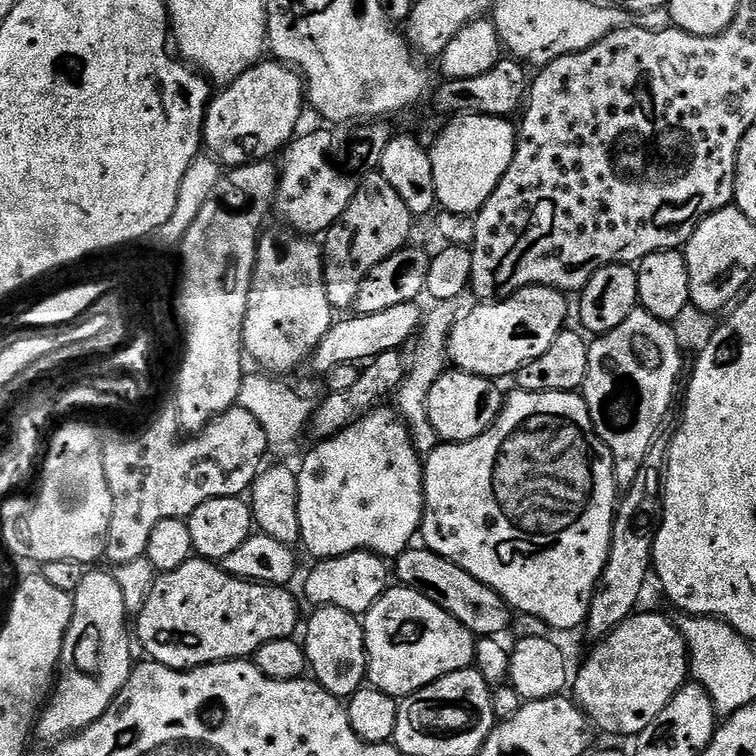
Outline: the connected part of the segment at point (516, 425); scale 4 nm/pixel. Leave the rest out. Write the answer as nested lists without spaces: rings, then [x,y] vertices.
[[[512,390],[507,393],[504,407],[501,408],[495,424],[492,424],[478,438],[467,440],[461,444],[442,442],[423,461],[424,465],[424,520],[420,524],[419,535],[423,547],[436,552],[442,558],[462,566],[466,574],[478,578],[486,586],[498,593],[509,608],[517,613],[525,612],[560,632],[568,632],[585,623],[588,619],[590,602],[600,581],[602,570],[610,554],[612,541],[612,523],[616,517],[618,489],[614,478],[614,462],[610,450],[600,441],[594,430],[594,422],[590,418],[590,410],[586,406],[583,395],[575,392],[522,392]]]

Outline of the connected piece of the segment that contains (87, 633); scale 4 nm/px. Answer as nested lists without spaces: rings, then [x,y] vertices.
[[[85,571],[82,586],[78,586],[72,601],[72,621],[62,646],[58,679],[50,696],[50,703],[39,713],[38,723],[34,732],[38,737],[48,740],[44,742],[59,742],[77,732],[83,732],[91,726],[114,702],[114,698],[126,686],[134,667],[134,657],[130,654],[130,617],[122,602],[122,590],[118,590],[118,582],[111,571]]]

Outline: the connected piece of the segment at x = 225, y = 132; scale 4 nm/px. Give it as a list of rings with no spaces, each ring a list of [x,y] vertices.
[[[265,59],[247,68],[238,79],[223,85],[219,91],[213,95],[204,114],[202,140],[221,165],[267,161],[297,135],[300,115],[304,108],[306,112],[306,89],[300,73],[289,65]]]

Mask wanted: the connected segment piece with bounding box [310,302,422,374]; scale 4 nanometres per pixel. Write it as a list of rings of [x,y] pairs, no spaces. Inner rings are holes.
[[[413,302],[402,306],[390,306],[390,310],[378,310],[378,314],[352,314],[349,320],[337,319],[326,338],[318,342],[316,351],[310,357],[310,364],[313,364],[320,374],[327,374],[334,366],[356,364],[361,362],[360,360],[370,362],[375,356],[403,349],[403,344],[408,339],[411,341],[422,327],[420,306],[419,303]]]

